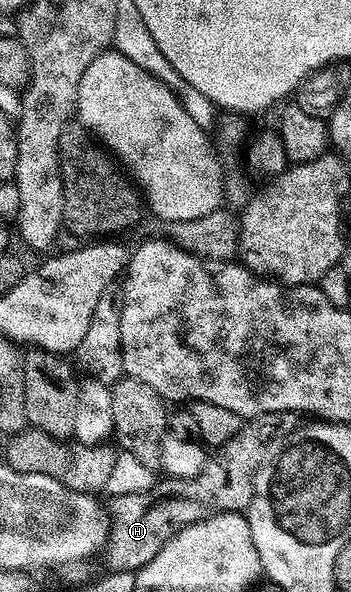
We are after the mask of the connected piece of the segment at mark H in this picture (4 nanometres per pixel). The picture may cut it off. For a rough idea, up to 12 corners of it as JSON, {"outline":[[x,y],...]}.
{"outline":[[254,416],[194,477],[112,497],[110,573],[136,573],[189,524],[244,513],[273,428]]}

